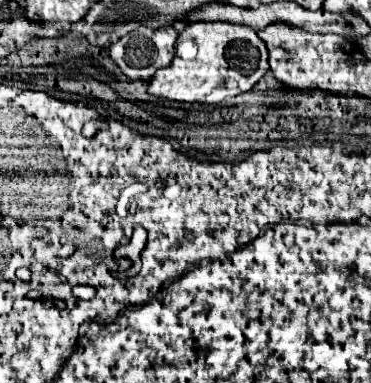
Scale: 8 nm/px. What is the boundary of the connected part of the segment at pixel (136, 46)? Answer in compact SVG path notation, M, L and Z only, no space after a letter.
M138 26L134 32L126 34L118 42L110 44L110 56L120 66L120 70L130 80L150 80L158 68L164 68L170 64L174 56L174 42L178 38L176 28L162 26L162 28L150 28L150 26Z

